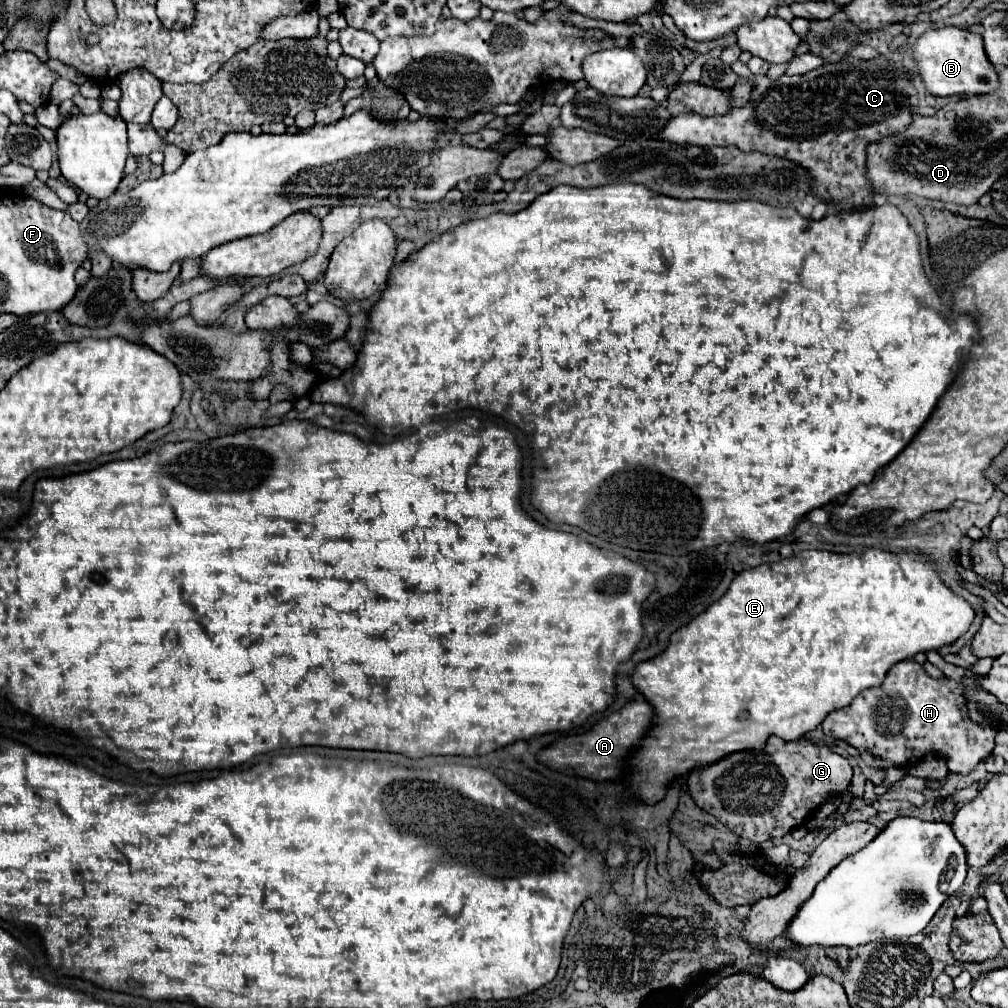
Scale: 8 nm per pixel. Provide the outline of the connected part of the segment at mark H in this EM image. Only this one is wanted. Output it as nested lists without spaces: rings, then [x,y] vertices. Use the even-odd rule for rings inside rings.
[[[914,660],[894,664],[880,686],[860,692],[850,706],[836,710],[822,722],[826,736],[848,742],[860,752],[868,750],[876,760],[874,768],[882,770],[888,764],[906,768],[928,754],[946,756],[950,772],[968,774],[994,750],[996,730],[976,724],[968,716],[966,694],[962,684],[954,680],[934,680]]]

